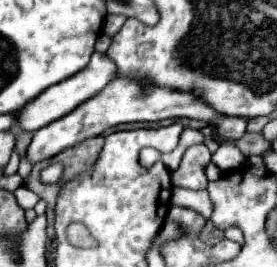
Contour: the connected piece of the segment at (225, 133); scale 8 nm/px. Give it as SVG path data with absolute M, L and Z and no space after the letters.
M114 79L108 83L98 95L90 97L82 105L76 107L76 111L70 111L68 115L52 121L52 125L46 125L38 129L32 137L32 143L28 147L28 161L40 163L44 159L50 159L58 155L60 151L74 147L82 139L102 135L106 129L120 125L120 123L132 123L132 121L162 121L172 117L190 117L190 119L202 119L216 127L220 139L238 139L246 127L244 119L240 117L226 117L218 115L210 107L206 107L200 99L196 99L192 93L180 93L172 89L142 89L142 83L132 79Z

